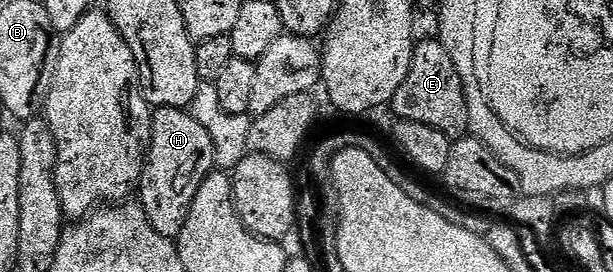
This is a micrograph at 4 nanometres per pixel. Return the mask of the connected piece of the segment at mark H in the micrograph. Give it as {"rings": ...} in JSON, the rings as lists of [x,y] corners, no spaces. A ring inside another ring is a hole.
{"rings":[[[160,107],[152,114],[151,117],[151,150],[147,152],[147,166],[143,169],[143,177],[141,180],[141,186],[138,188],[137,195],[141,200],[141,206],[143,212],[149,217],[149,221],[153,225],[153,229],[157,229],[157,233],[161,233],[161,237],[175,241],[178,240],[181,229],[185,225],[185,221],[188,219],[187,214],[191,208],[191,202],[193,197],[197,197],[197,189],[201,189],[201,185],[205,181],[205,177],[211,174],[213,168],[216,166],[214,155],[214,143],[210,139],[209,133],[204,129],[201,124],[198,123],[192,116],[190,110],[180,109],[178,107]]]}

